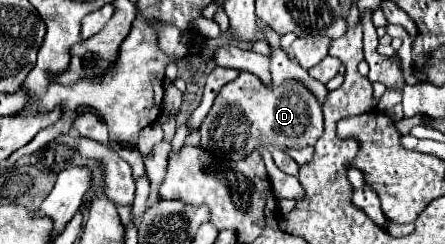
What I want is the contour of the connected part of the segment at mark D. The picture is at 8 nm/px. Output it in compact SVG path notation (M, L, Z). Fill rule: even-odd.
M243 72L235 82L229 82L221 88L221 92L215 98L213 108L209 110L207 118L203 120L201 128L201 146L211 150L213 154L229 160L241 160L245 158L251 150L261 148L261 146L283 146L283 148L305 148L305 146L315 146L315 142L323 134L323 114L317 98L297 80L285 80L281 86L265 86L255 74Z

